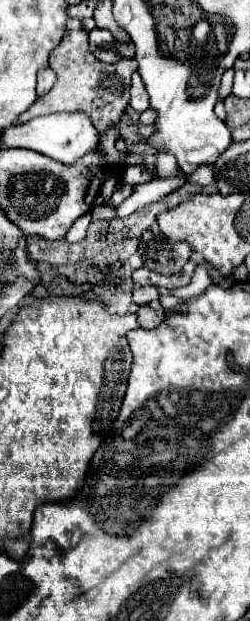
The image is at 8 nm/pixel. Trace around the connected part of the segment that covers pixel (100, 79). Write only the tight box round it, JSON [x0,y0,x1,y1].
[18,18,138,136]

